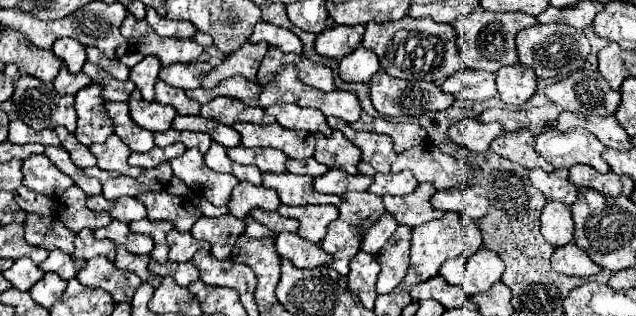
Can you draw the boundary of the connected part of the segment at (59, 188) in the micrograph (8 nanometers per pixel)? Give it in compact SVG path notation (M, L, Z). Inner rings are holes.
M46 154L26 158L22 164L22 174L26 188L32 188L34 192L40 192L52 200L62 196L62 192L74 184L70 176L62 174L54 164L50 164Z

